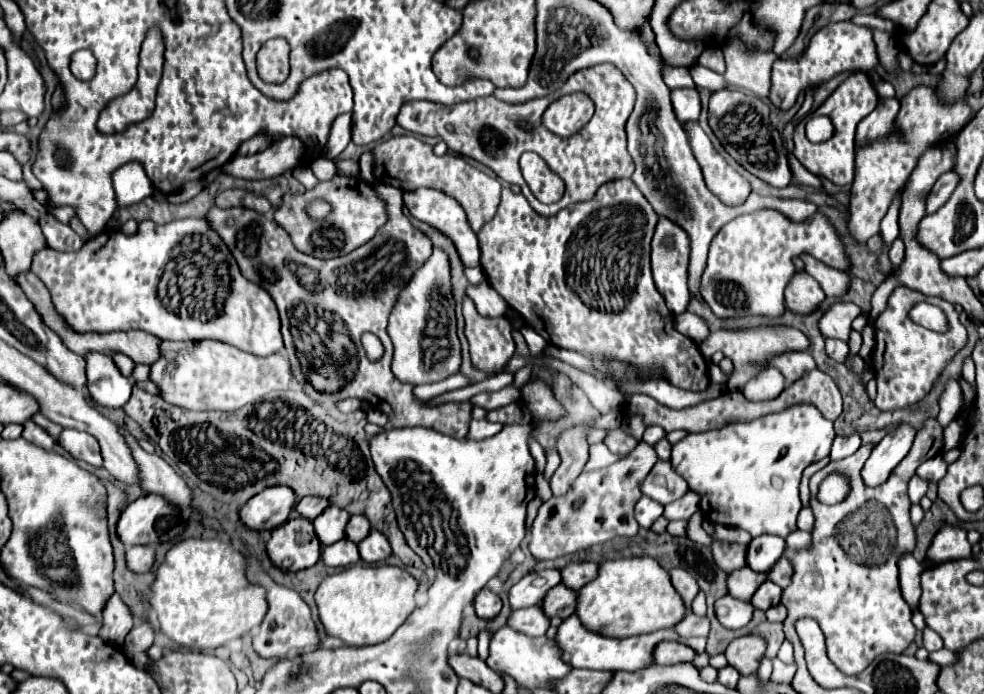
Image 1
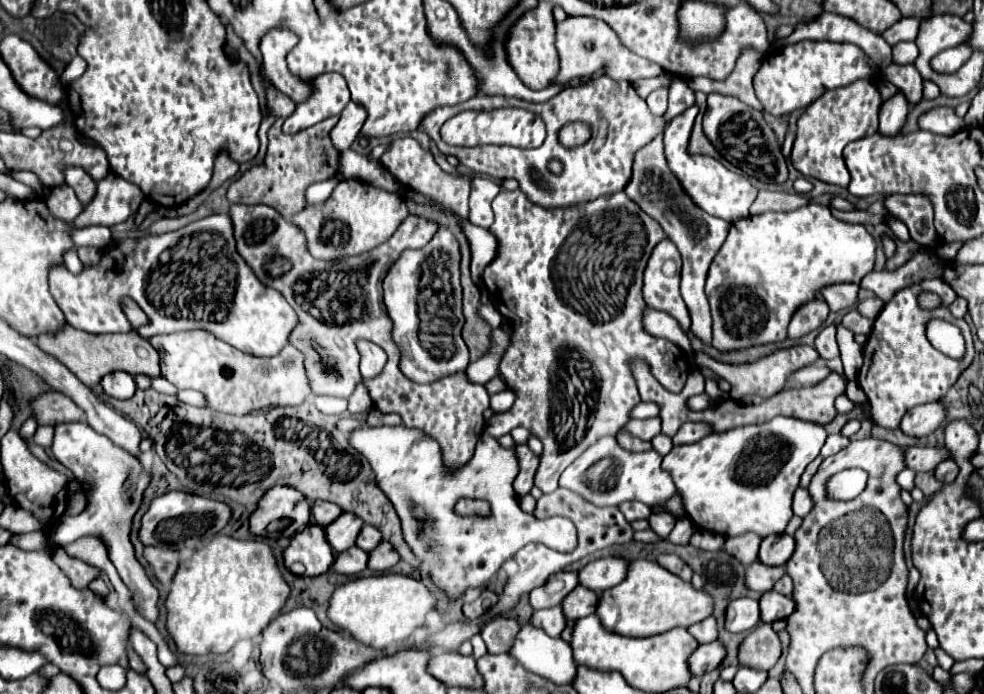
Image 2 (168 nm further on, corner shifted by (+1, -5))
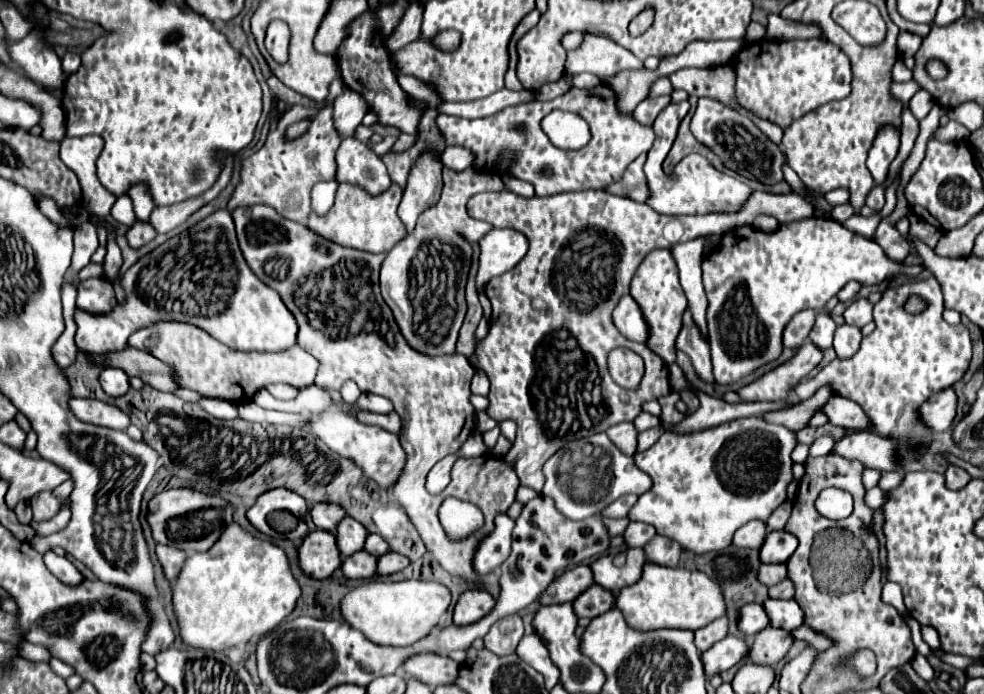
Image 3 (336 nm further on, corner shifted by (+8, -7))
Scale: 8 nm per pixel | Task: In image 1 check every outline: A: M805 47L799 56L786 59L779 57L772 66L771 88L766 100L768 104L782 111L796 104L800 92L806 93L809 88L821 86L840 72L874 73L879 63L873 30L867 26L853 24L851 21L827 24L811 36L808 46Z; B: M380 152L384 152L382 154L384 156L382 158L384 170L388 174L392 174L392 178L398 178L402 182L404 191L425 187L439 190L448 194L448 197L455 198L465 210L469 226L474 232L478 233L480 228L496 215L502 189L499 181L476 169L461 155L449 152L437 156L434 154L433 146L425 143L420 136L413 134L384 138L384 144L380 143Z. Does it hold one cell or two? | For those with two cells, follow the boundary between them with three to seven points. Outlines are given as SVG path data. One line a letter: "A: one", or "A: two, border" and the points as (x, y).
A: one
B: one

